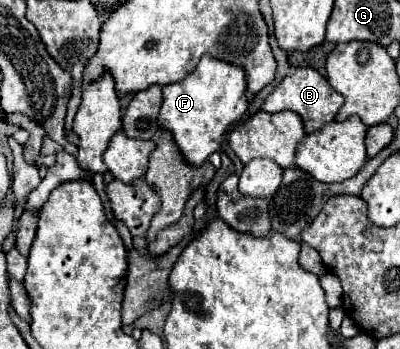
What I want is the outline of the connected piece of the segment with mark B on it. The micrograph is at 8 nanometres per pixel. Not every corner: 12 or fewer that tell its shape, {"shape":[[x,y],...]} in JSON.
{"shape":[[295,67],[267,95],[263,111],[295,111],[307,133],[343,105],[325,77]]}

